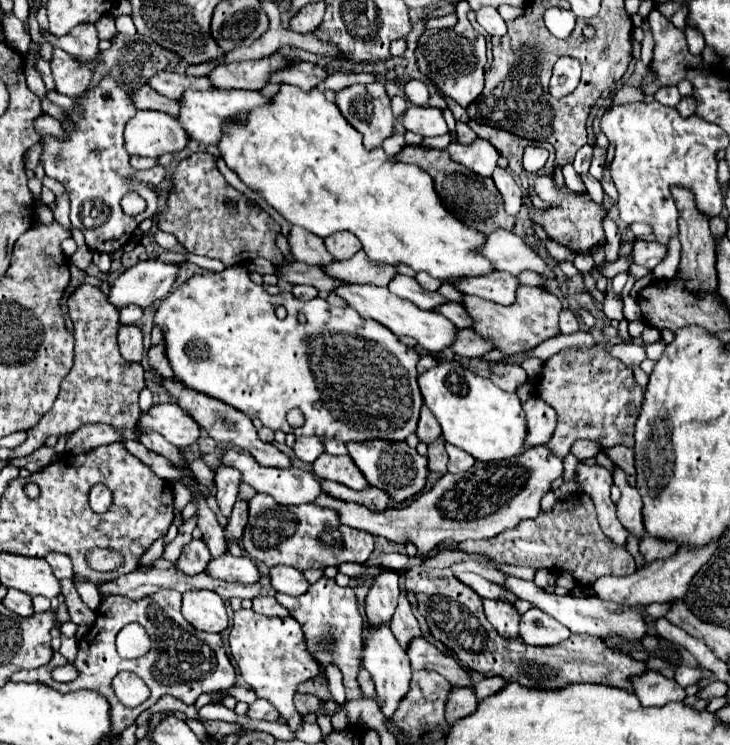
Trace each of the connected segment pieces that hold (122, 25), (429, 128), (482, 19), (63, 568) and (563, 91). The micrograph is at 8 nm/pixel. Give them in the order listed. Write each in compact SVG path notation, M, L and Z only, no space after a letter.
M120 16L116 18L116 28L120 34L126 34L126 36L134 36L136 34L136 26L132 22L130 16Z
M410 106L402 116L402 126L408 132L420 136L442 136L448 134L448 126L442 112L432 106Z
M480 8L476 12L476 20L478 24L490 34L490 36L504 36L506 34L506 22L502 20L502 16L498 14L496 8Z
M50 552L50 556L46 556L46 562L52 566L54 576L56 576L58 580L62 580L62 578L72 578L72 562L70 562L68 556Z
M560 58L554 64L552 80L550 80L550 92L556 98L562 98L570 94L580 84L580 62L574 58Z

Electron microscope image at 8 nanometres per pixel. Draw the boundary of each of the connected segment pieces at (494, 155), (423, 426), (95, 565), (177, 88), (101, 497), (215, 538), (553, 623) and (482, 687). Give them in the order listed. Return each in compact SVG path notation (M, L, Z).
M476 138L472 144L452 142L446 150L450 152L450 156L454 156L454 160L458 160L458 164L478 172L480 176L492 176L496 160L500 156L498 150L482 138Z
M422 406L422 412L420 412L420 420L418 420L418 430L416 430L416 436L420 438L420 442L434 442L438 436L442 434L442 430L438 428L438 422L434 418L434 414Z
M95 547L86 554L88 565L97 571L113 571L123 563L123 557L113 549Z
M158 72L158 76L150 80L150 86L158 94L166 98L174 98L174 100L180 100L186 90L212 90L214 88L214 84L208 78L192 78L192 76L174 74L174 72Z
M94 486L90 490L90 506L94 512L106 512L106 508L110 508L110 492L106 492L102 486Z
M198 500L196 516L198 516L198 528L202 530L202 536L204 536L208 550L210 550L210 556L218 558L218 556L226 554L228 546L226 546L226 540L224 540L224 532L220 528L214 512L206 504L206 500Z
M538 608L522 614L520 622L520 638L530 646L552 646L560 644L570 636L570 630L552 616L540 612Z
M494 676L494 678L484 678L482 682L478 682L478 684L474 686L474 692L476 692L478 702L482 702L482 700L494 696L494 694L498 694L498 692L502 690L502 686L504 686L504 680L498 680L498 676Z

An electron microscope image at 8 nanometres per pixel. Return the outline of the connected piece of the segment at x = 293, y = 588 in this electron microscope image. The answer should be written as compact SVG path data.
M274 566L270 570L270 578L276 592L282 592L288 596L302 596L310 586L308 580L300 576L300 570L290 568L290 566Z

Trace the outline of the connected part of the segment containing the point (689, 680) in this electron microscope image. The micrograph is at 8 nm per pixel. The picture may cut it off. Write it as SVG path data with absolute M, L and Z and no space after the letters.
M678 666L674 680L676 680L682 688L686 688L686 686L690 686L690 684L698 684L698 682L702 680L702 670L690 668L690 666Z

